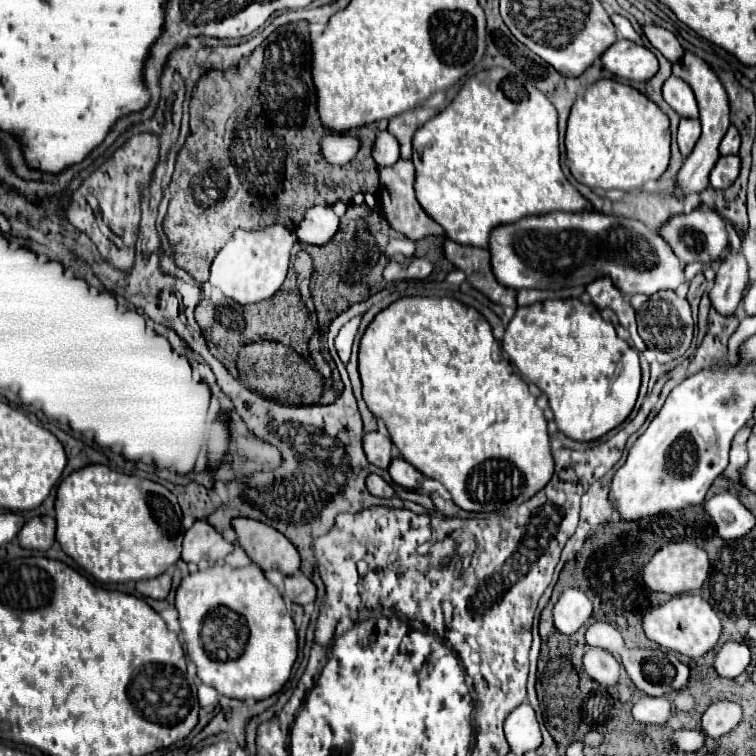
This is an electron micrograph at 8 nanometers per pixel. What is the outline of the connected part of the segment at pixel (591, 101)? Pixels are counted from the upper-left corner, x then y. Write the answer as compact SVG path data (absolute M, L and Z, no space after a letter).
M598 79L576 99L572 107L566 131L566 155L570 159L570 171L578 183L606 191L632 191L650 179L660 179L666 171L670 163L670 119L638 89L614 79Z

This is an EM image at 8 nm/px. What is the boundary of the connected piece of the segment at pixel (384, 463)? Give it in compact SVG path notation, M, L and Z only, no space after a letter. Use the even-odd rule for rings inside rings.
M378 431L364 433L362 445L364 445L366 459L368 459L372 465L376 465L376 467L380 467L380 469L388 469L388 465L390 465L390 461L392 461L392 455L390 455L392 441L390 441L390 437L380 435Z

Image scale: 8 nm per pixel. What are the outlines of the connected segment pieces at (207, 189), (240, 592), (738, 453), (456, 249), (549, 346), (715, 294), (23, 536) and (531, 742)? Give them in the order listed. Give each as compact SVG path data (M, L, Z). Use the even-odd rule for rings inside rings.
M306 21L278 27L236 67L230 67L228 71L206 71L192 89L192 133L176 159L176 171L170 183L172 199L164 219L164 231L176 251L176 263L194 277L202 277L202 265L212 263L214 255L224 247L236 227L264 229L272 223L280 223L284 227L296 229L304 211L318 197L322 197L322 205L332 205L334 201L350 203L352 195L358 191L378 191L378 165L374 165L370 149L378 131L384 127L384 121L380 121L364 127L364 135L362 129L356 131L360 139L360 151L348 165L332 167L324 161L320 153L322 121L318 121L316 91L310 73L310 33ZM300 165L306 167L306 177L300 175ZM296 185L310 185L308 189L302 187L298 191L300 199L292 199L292 189Z
M212 565L204 571L186 575L176 589L176 609L186 653L196 665L196 675L204 685L214 687L220 695L232 699L260 701L280 691L288 682L298 651L296 627L282 595L274 585L268 583L258 565L248 565L242 569L234 569L230 565Z
M744 427L744 429L740 429L734 435L732 447L730 447L730 463L724 469L724 473L722 473L724 477L730 477L732 481L736 481L740 485L744 485L742 477L740 477L740 471L746 465L746 459L748 459L748 453L746 453L746 441L748 441L748 437L750 437L750 427Z
M446 239L444 253L446 253L448 261L454 267L462 269L466 273L466 279L478 291L482 291L488 299L492 299L498 305L516 309L516 291L500 285L494 279L494 273L490 271L490 253L488 253L488 249L468 247L468 245L460 245L456 241Z
M552 299L528 307L518 307L506 327L502 347L520 375L534 383L542 393L546 393L548 405L552 401L554 421L558 429L570 439L594 441L618 427L634 409L640 389L638 353L616 335L614 325L604 321L592 303L584 305L580 299Z
M742 253L728 255L716 271L716 281L710 291L714 309L722 315L732 315L742 299L742 291L750 283L748 263Z
M36 515L18 533L18 543L24 549L46 551L56 541L54 539L54 531L56 531L54 517L50 517L50 515Z
M522 703L506 717L504 735L514 755L536 751L542 745L542 733L536 721L536 713L528 703Z

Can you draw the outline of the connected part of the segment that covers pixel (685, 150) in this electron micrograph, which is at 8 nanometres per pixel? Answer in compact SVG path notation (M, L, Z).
M680 119L680 127L678 127L678 147L682 151L682 155L690 155L696 141L700 137L700 119Z

